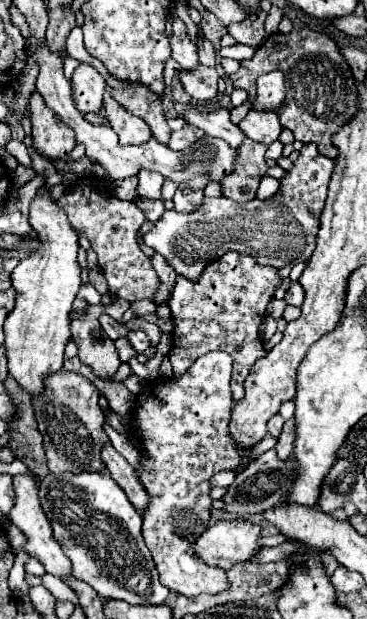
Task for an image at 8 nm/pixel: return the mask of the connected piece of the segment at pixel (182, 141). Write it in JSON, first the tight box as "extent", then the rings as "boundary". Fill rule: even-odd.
{"extent":[169,123,205,151],"boundary":[[[185,123],[179,131],[173,131],[171,133],[171,141],[169,141],[169,149],[173,151],[179,151],[179,149],[185,149],[189,145],[193,145],[197,139],[201,139],[205,133],[197,127],[193,127],[191,123]]]}

